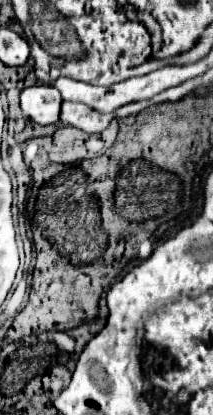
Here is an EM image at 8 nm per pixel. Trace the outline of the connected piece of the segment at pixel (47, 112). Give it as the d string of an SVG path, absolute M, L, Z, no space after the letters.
M31 86L21 92L23 114L41 126L55 124L61 112L61 94L53 86Z

